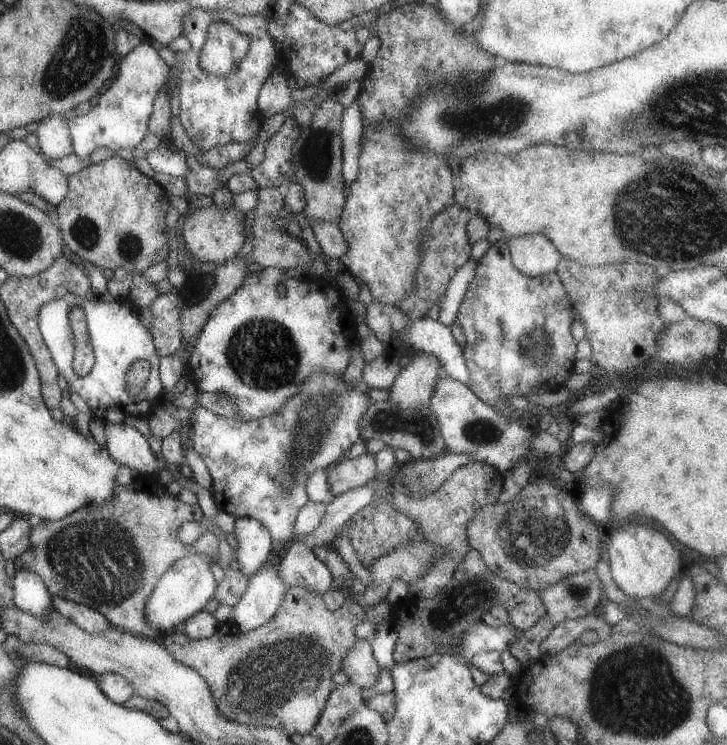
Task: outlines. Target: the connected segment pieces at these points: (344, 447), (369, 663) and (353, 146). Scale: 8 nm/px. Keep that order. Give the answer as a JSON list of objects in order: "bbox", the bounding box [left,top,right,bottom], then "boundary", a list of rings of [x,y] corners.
[{"bbox":[188,371,369,558],"boundary":[[[314,371],[302,381],[297,393],[287,399],[279,411],[259,419],[240,421],[212,414],[202,407],[191,410],[188,434],[192,449],[207,467],[217,495],[217,507],[234,518],[252,518],[263,524],[269,532],[271,554],[275,558],[279,558],[281,550],[286,550],[294,537],[293,522],[299,509],[308,501],[305,482],[311,472],[319,468],[325,470],[335,464],[343,454],[347,454],[351,444],[361,438],[360,423],[369,406],[364,391],[366,387],[363,383],[359,386],[345,384],[342,376]]]},{"bbox":[339,639,381,694],"boundary":[[[356,639],[355,644],[343,656],[339,670],[343,672],[344,676],[347,676],[346,681],[352,682],[369,694],[381,668],[373,660],[369,641]]]},{"bbox":[340,101,364,186],"boundary":[[[353,101],[343,107],[340,114],[340,140],[342,143],[341,172],[344,184],[349,186],[358,172],[358,157],[364,125],[360,106]]]}]

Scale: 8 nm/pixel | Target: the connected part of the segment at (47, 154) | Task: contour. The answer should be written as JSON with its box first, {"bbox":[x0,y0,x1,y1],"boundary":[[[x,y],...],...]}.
{"bbox":[35,115,72,159],"boundary":[[[50,115],[39,120],[35,138],[39,154],[47,159],[60,159],[72,154],[68,120],[61,115]]]}

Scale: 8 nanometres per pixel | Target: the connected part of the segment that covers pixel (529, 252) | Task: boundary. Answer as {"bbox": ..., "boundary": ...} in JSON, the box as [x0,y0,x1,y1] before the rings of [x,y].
{"bbox":[506,234,561,276],"boundary":[[[541,234],[506,238],[511,264],[522,275],[545,276],[555,270],[561,255]]]}

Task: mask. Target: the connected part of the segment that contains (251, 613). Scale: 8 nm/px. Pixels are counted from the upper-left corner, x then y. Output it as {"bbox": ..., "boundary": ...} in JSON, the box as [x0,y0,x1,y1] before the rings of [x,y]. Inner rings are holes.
{"bbox":[231,560,289,632],"boundary":[[[267,560],[249,577],[247,588],[231,607],[231,620],[241,632],[265,624],[277,610],[289,586],[277,574],[277,566]]]}

